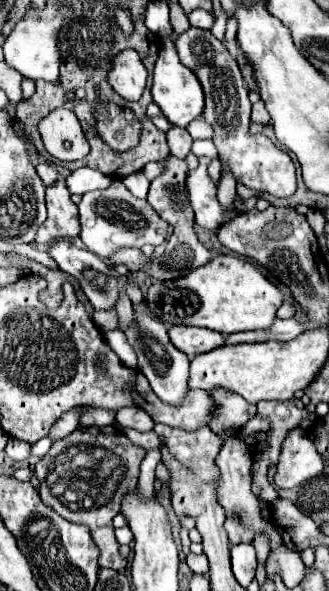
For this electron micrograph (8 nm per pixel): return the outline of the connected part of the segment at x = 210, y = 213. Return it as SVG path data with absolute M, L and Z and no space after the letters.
M199 158L199 168L187 172L187 194L199 226L215 232L223 224L223 208L215 198L215 184L207 174L209 158Z

